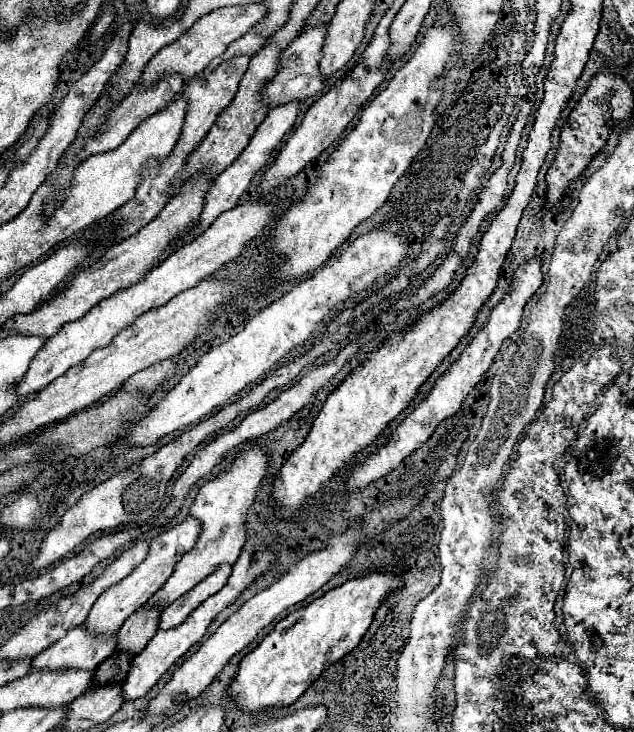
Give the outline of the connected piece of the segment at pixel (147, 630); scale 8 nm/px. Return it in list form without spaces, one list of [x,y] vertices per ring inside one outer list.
[[[142,607],[136,613],[132,613],[132,617],[124,621],[124,625],[116,635],[116,651],[130,655],[142,653],[148,641],[156,635],[158,621],[160,621],[160,613],[156,613],[156,609],[152,607],[148,609]]]

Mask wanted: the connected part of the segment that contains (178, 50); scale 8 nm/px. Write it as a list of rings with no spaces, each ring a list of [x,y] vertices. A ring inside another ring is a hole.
[[[252,3],[252,5],[240,5],[240,7],[220,7],[204,17],[200,17],[174,43],[162,47],[158,51],[158,55],[152,57],[152,61],[146,65],[146,69],[142,73],[142,81],[154,83],[158,77],[162,77],[164,73],[170,73],[170,71],[178,71],[184,79],[188,79],[196,73],[202,73],[210,65],[212,59],[220,57],[232,41],[240,39],[248,29],[258,25],[266,15],[268,15],[268,7],[264,3]]]

